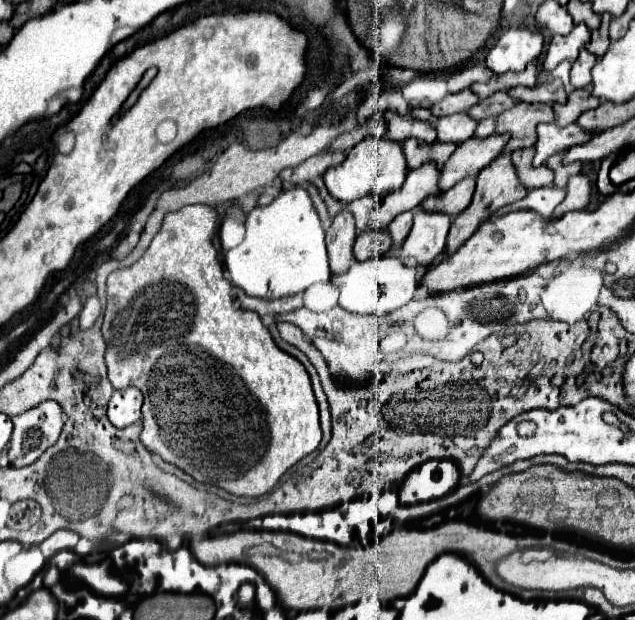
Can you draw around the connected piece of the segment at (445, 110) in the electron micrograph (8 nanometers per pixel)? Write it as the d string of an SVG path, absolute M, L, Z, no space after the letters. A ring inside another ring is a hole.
M460 91L460 93L448 93L442 101L434 103L430 107L434 117L444 117L460 111L468 111L474 103L478 103L478 97L472 91Z

